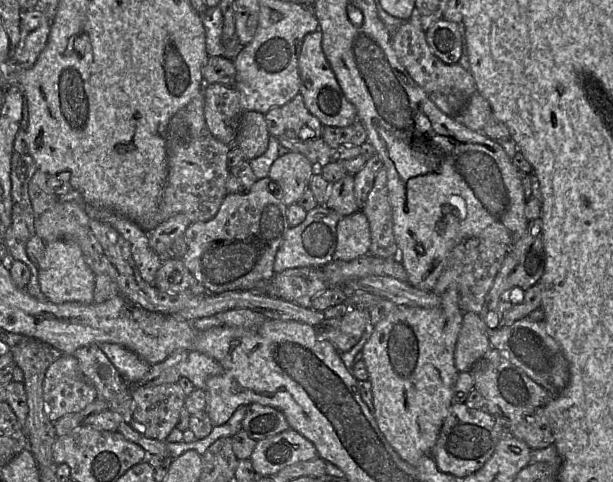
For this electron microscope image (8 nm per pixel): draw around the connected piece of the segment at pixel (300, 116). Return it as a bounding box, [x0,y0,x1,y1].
[280,93,323,138]

